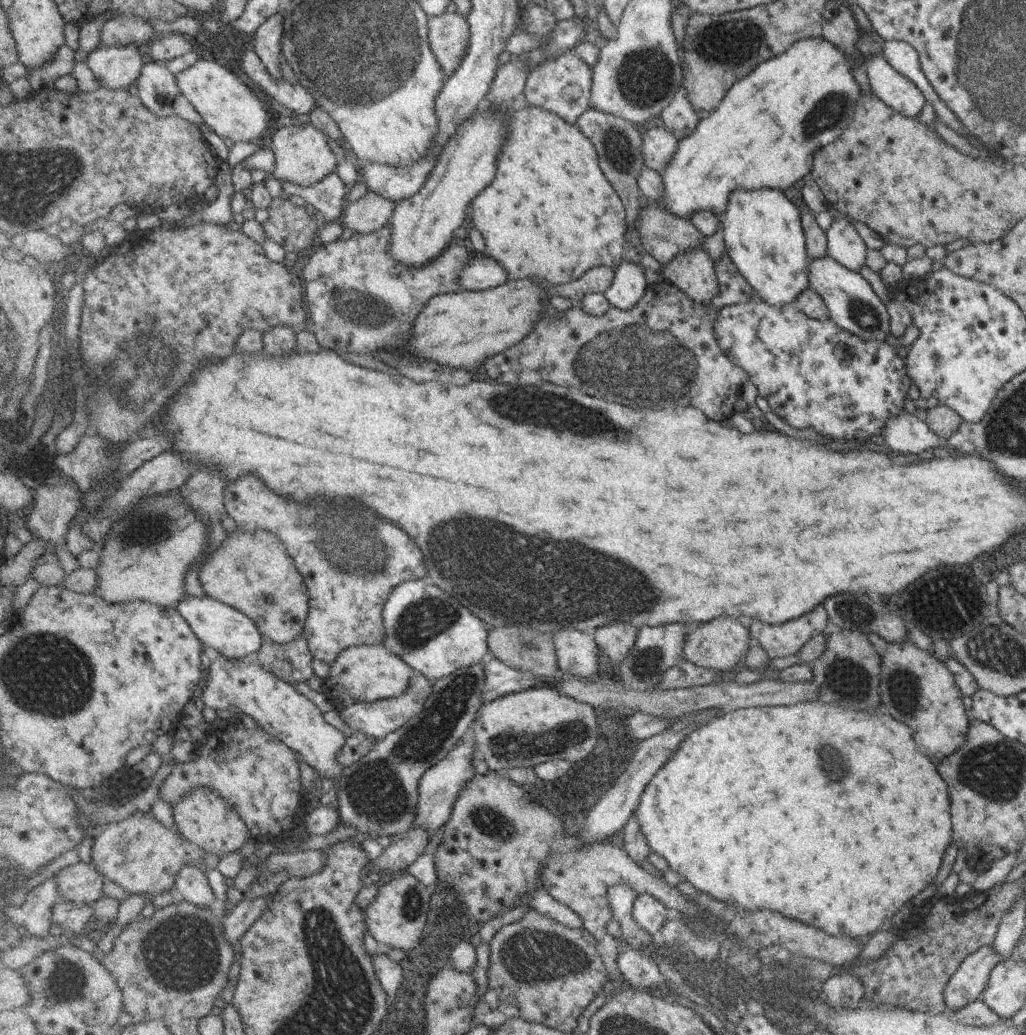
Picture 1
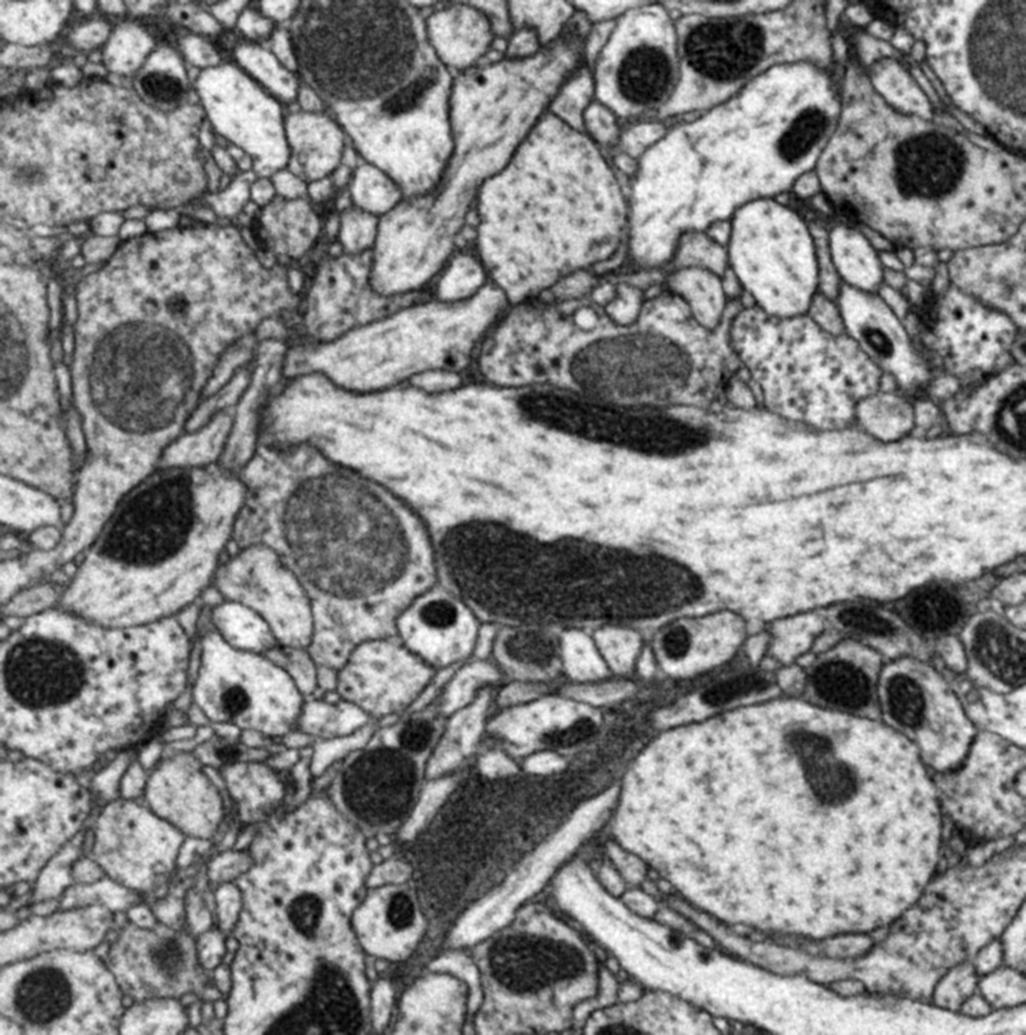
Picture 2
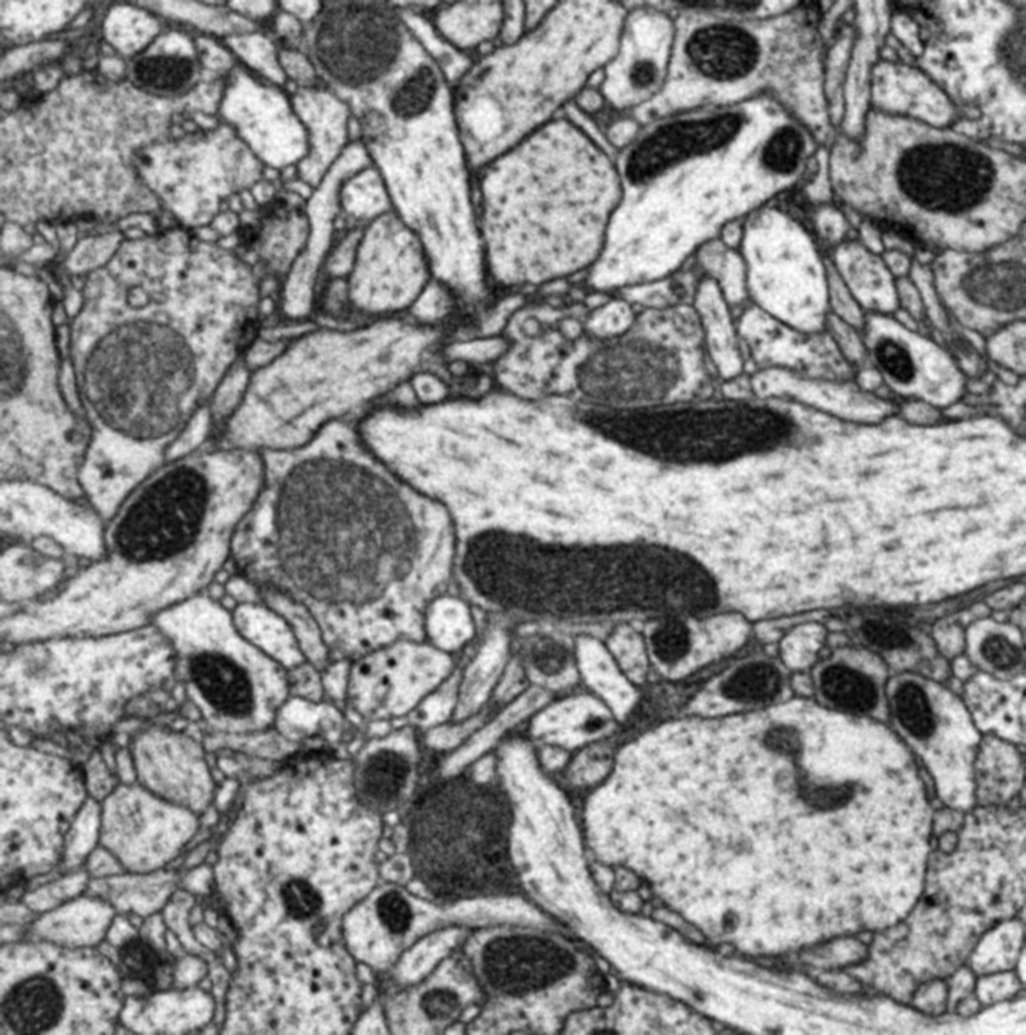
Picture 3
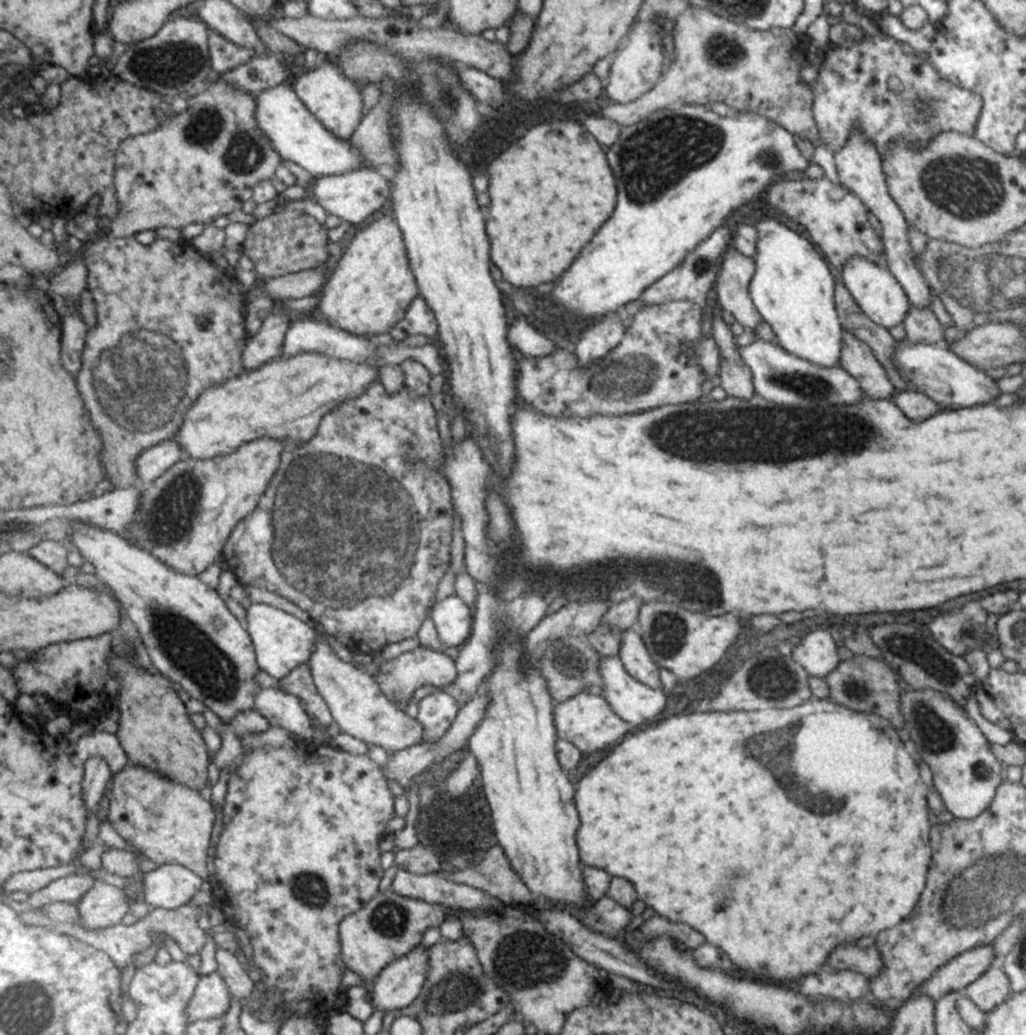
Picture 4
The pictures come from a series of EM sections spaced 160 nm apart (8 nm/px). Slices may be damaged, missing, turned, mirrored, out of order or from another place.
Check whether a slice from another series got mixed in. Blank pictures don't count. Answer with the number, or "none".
none

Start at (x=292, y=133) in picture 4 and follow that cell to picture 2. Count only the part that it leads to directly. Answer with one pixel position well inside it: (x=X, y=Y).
(x=238, y=109)

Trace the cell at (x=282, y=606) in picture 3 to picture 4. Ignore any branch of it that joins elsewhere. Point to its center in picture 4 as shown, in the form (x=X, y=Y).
(x=356, y=703)

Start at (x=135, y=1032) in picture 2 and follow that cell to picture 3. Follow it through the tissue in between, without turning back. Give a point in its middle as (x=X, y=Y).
(x=170, y=1015)

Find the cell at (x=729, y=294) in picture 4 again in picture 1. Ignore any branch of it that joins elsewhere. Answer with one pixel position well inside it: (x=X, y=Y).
(x=665, y=236)

